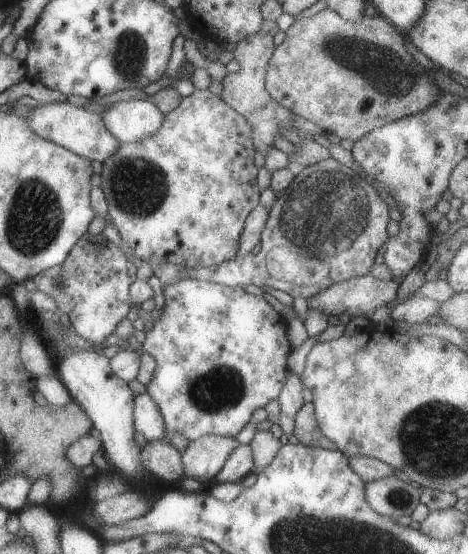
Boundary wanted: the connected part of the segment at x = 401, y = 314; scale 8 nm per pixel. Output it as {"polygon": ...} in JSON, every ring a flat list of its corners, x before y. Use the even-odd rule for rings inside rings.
{"polygon":[[412,294,405,300,397,303,391,309,391,318,393,321,403,320,409,324,426,324,433,316,439,314,439,302]]}

